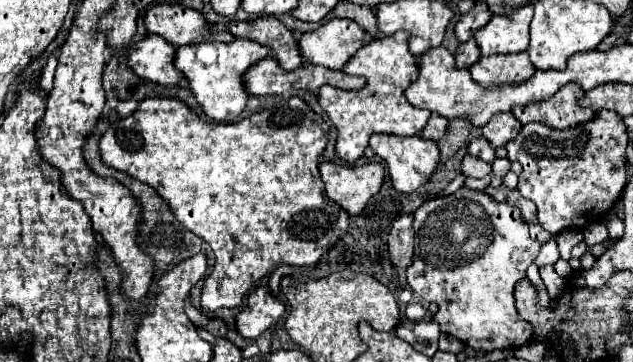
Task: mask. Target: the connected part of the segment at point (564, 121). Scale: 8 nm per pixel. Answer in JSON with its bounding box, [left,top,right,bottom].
[512,83,596,129]

